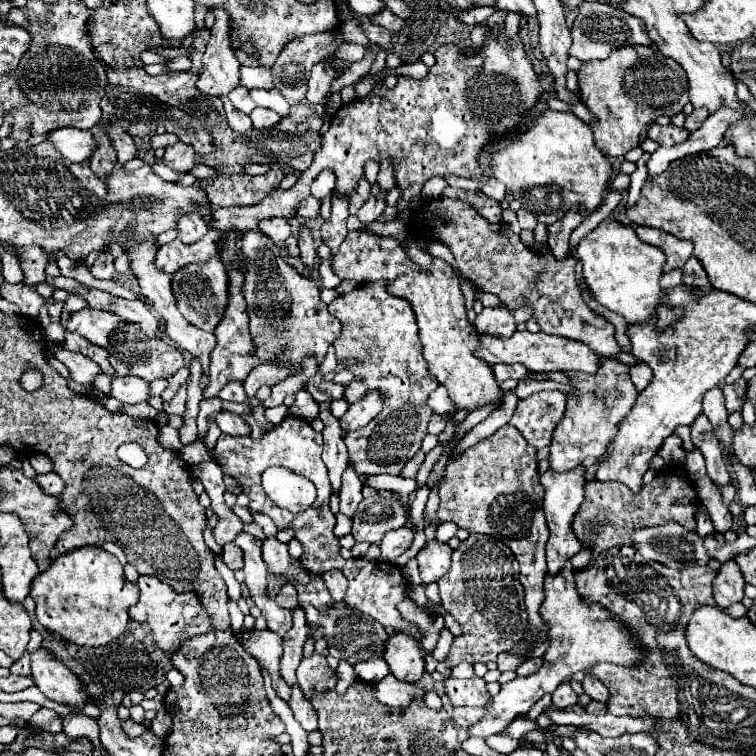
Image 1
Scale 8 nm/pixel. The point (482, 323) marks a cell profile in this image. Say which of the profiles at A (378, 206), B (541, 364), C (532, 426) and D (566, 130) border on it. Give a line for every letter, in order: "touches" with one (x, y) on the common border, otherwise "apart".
A: apart
B: touches (495, 335)
C: apart
D: apart

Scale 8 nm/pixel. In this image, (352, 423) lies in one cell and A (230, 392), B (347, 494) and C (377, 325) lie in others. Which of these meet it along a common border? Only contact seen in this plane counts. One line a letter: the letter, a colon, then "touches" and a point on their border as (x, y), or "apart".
A: apart
B: apart
C: touches (373, 417)

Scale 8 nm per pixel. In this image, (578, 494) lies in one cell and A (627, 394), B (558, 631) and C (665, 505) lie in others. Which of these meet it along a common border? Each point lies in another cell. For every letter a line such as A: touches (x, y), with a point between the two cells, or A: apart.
A: touches (564, 471)
B: touches (559, 569)
C: touches (573, 519)

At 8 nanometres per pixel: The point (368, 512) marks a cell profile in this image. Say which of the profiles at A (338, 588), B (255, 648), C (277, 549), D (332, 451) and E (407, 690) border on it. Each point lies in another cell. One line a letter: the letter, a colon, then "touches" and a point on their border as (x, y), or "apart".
A: apart
B: apart
C: apart
D: apart
E: apart

